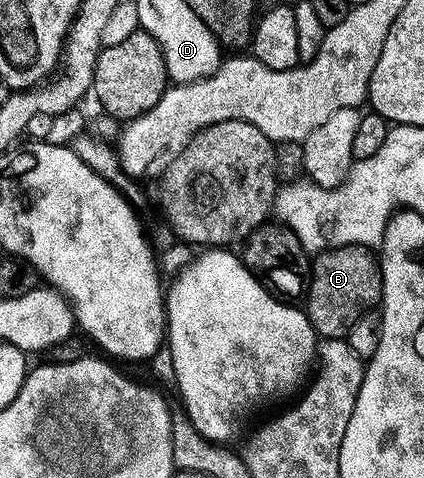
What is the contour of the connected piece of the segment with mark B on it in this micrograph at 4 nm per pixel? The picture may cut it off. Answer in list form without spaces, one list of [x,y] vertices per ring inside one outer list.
[[[338,246],[332,250],[320,250],[311,262],[310,282],[305,289],[305,313],[320,339],[346,339],[349,328],[361,320],[363,314],[370,314],[383,300],[383,268],[376,251],[370,246]]]

